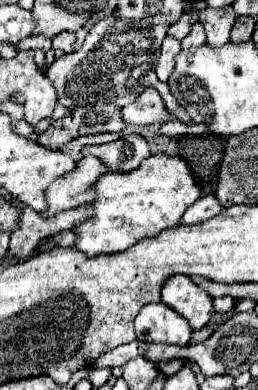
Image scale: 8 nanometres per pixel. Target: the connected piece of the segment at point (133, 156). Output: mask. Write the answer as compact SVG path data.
M125 135L113 143L105 145L89 145L81 149L83 155L95 155L107 171L113 173L129 173L141 165L145 157L149 157L149 145L141 135Z

